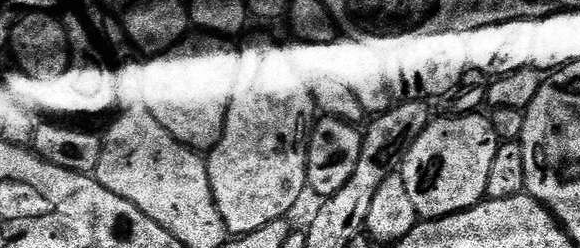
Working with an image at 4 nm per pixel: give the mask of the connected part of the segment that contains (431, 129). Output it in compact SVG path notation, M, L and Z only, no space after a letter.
M467 112L440 122L432 121L403 155L401 173L405 192L409 192L409 200L413 200L413 208L420 219L459 214L487 198L489 168L493 168L493 156L497 156L501 139L492 128L490 117L481 115Z

